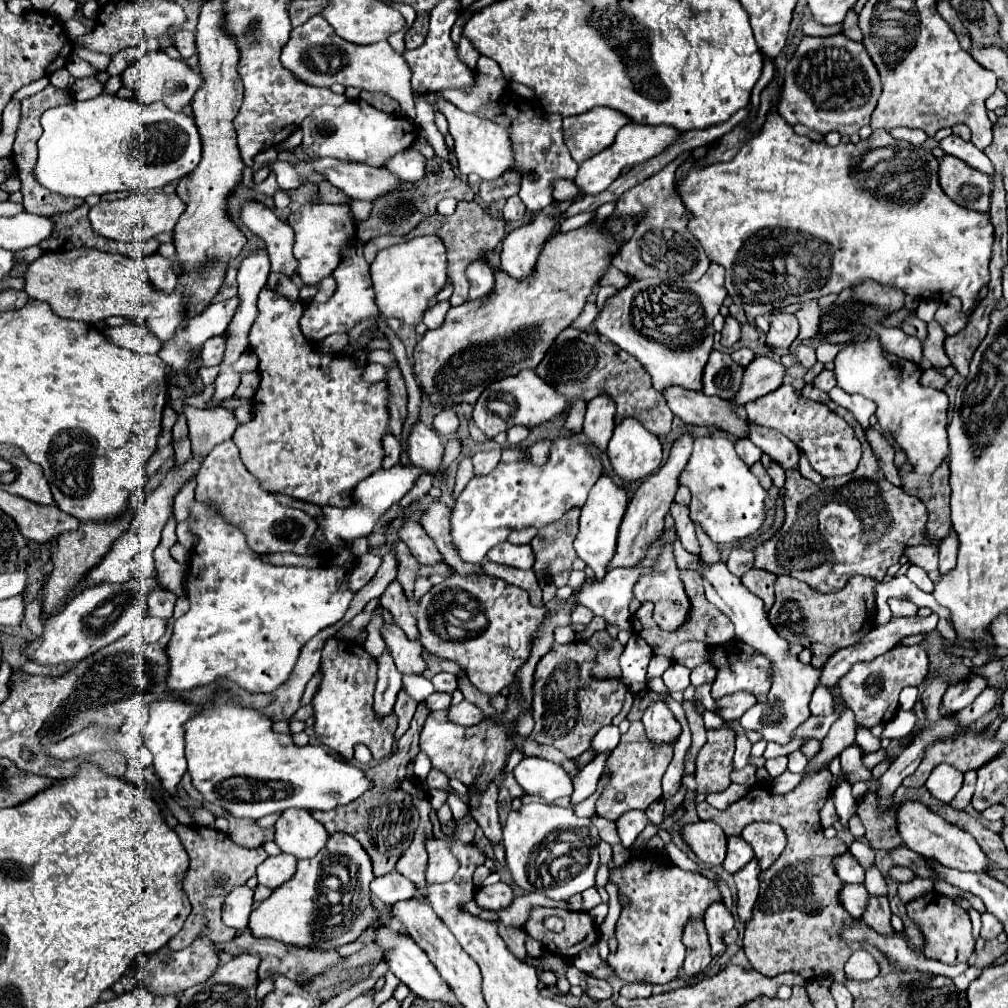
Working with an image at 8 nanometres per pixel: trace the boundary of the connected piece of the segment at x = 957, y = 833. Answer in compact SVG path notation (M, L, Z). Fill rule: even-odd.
M904 803L898 809L898 831L904 839L904 845L924 857L936 859L938 863L958 869L958 871L982 871L988 873L986 869L992 867L994 863L988 859L988 855L984 855L984 851L980 849L980 845L976 843L976 839L972 835L968 835L964 829L944 821L940 815L932 813L928 807L924 807L922 803Z

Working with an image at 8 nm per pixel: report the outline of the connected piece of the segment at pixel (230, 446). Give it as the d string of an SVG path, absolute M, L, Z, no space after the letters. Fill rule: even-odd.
M232 439L216 445L204 459L198 471L196 499L218 511L226 523L238 527L246 535L248 547L256 553L294 551L300 555L318 555L318 551L308 551L308 541L312 531L316 531L314 519L300 509L280 505L270 493L266 493L258 479L240 461L238 447L232 443Z

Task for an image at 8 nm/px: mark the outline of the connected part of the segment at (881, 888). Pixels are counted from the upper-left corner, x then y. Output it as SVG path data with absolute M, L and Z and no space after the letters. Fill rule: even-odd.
M870 865L870 867L866 869L864 887L868 889L868 893L874 893L874 895L886 895L886 879L884 879L884 875L878 871L876 865Z

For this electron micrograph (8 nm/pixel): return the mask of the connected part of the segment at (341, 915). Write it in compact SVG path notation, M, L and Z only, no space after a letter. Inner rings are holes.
M330 833L328 837L328 843L326 847L312 859L300 859L298 865L296 865L296 873L292 875L292 879L288 879L284 885L280 885L278 889L272 891L272 895L260 903L258 909L252 911L250 915L250 923L248 927L258 927L258 935L260 937L272 937L272 939L278 939L286 945L296 945L296 947L320 947L320 949L334 949L336 945L344 945L344 943L352 943L356 941L356 937L362 933L362 929L366 927L372 927L380 915L372 909L370 901L368 901L368 895L370 895L370 889L368 889L368 883L374 879L374 873L372 873L372 859L368 857L368 853L360 847L360 843L356 843L356 839L348 833ZM334 855L348 855L352 859L352 903L348 905L340 905L340 909L334 913L334 907L332 911L326 909L328 905L324 905L324 901L320 899L322 897L322 887L320 887L320 881L324 877L324 865L330 863L330 857ZM316 917L324 919L322 923L316 923Z

